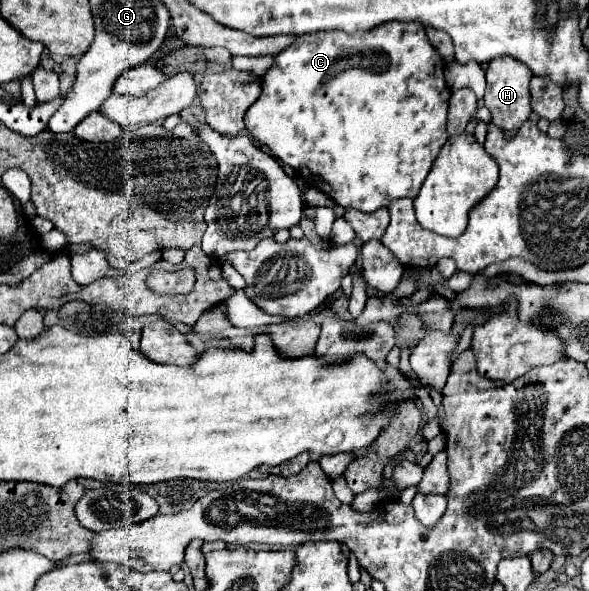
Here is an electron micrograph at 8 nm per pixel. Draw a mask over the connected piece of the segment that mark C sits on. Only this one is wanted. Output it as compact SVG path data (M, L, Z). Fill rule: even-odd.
M383 23L373 29L373 35L371 33L347 35L345 31L319 31L319 33L311 33L311 35L301 35L301 37L297 37L297 41L291 47L287 47L283 53L275 55L275 67L269 69L267 75L263 75L263 93L249 107L249 111L245 115L245 125L247 125L247 131L253 135L253 139L257 139L261 145L265 145L271 151L271 155L275 155L285 165L299 171L305 179L309 179L309 183L315 189L319 189L325 195L329 195L331 199L335 199L337 205L373 213L377 209L389 207L391 201L395 201L395 199L403 199L403 197L415 199L415 195L419 195L419 187L423 185L427 173L431 171L431 163L439 155L443 143L449 139L447 109L449 109L451 91L443 79L443 71L445 71L445 61L441 59L437 49L429 43L429 39L425 35L425 27L421 23Z

